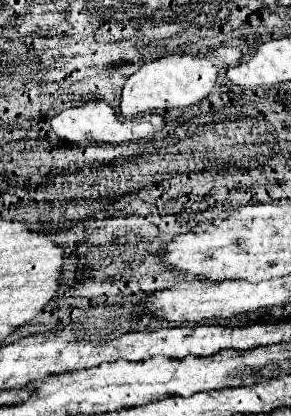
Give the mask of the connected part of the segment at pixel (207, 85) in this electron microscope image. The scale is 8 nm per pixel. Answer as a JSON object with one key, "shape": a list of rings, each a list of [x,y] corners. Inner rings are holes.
{"shape":[[[223,47],[207,55],[165,55],[151,63],[145,63],[137,73],[133,73],[125,81],[121,103],[119,103],[121,113],[125,117],[133,117],[137,113],[195,105],[213,91],[221,63],[231,65],[233,59],[239,59],[239,57],[241,53],[237,49]]]}

